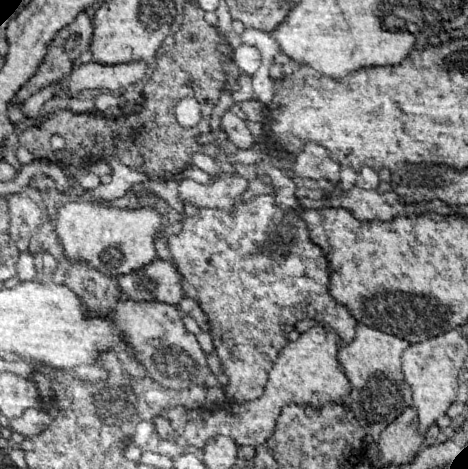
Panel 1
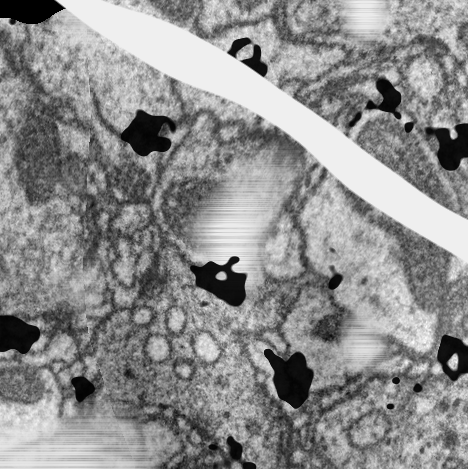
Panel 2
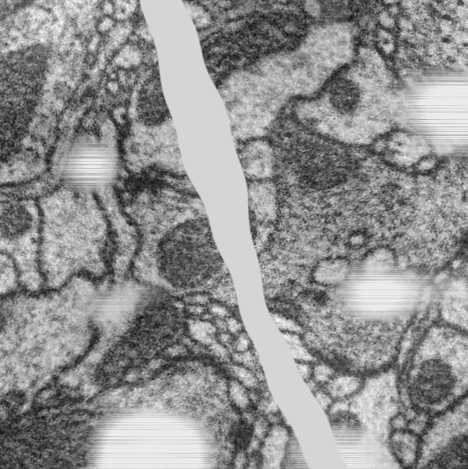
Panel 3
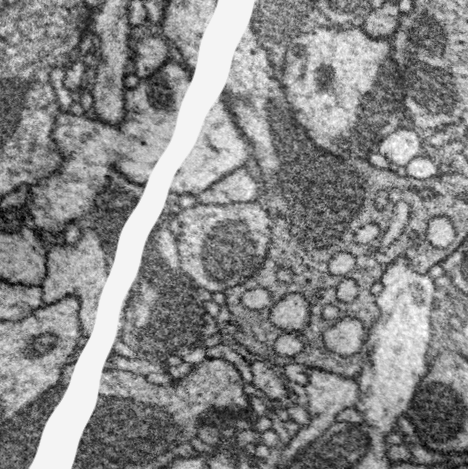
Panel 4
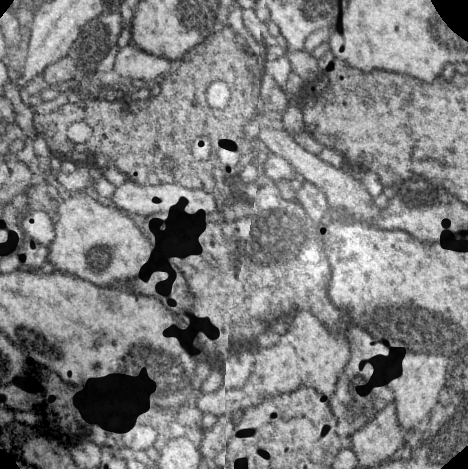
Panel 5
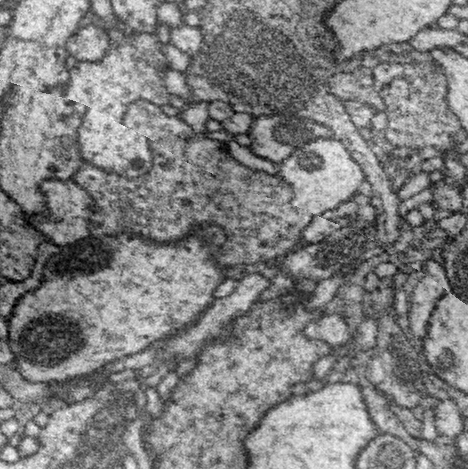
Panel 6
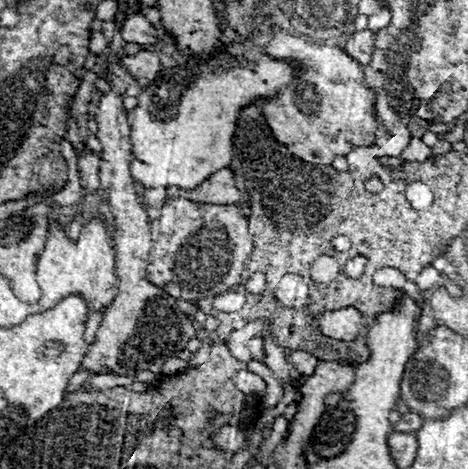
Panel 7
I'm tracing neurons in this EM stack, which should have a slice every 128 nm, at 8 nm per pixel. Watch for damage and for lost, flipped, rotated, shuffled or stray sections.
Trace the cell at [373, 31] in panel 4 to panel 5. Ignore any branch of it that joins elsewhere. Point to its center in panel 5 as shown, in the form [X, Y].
[34, 254]

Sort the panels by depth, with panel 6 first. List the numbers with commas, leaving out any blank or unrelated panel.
6, 1, 5, 2, 3, 7, 4

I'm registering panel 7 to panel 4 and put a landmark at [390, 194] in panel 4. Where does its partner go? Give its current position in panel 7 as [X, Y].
[383, 176]

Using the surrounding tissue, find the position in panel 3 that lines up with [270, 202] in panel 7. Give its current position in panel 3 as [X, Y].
[298, 182]

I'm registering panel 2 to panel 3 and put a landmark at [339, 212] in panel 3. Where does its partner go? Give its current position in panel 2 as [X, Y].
[228, 328]

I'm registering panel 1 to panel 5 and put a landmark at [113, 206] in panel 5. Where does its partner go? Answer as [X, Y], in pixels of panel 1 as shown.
[108, 213]

